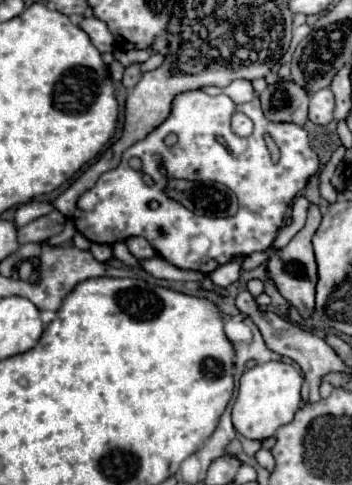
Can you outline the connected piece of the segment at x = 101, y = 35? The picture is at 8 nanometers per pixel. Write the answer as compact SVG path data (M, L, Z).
M95 16L83 18L81 24L79 24L79 28L81 28L83 32L87 32L87 36L89 36L91 42L93 42L93 46L95 46L101 54L115 50L115 46L113 46L115 40L113 40L111 32L107 30L107 26L105 26L99 18L95 18Z

